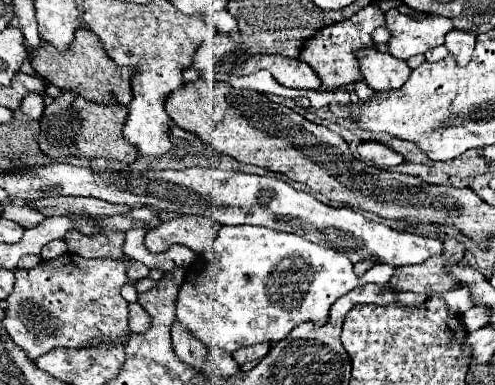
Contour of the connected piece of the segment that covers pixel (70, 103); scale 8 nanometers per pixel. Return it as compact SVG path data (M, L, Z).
M61 91L59 97L55 97L49 105L45 105L45 111L41 115L39 147L45 155L53 159L67 157L67 155L109 157L129 165L137 159L137 151L121 135L125 119L127 119L127 107L119 105L117 101L101 105L101 103L85 99L79 93Z

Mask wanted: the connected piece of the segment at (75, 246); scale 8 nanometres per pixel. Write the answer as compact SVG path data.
M69 231L65 235L65 243L71 253L81 257L95 257L95 259L123 259L123 241L125 233L121 231L107 231L85 237L77 231Z

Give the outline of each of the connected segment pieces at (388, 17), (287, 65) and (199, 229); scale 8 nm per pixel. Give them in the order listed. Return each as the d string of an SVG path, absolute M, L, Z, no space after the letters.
M397 9L385 13L385 27L391 33L387 51L397 59L409 59L413 55L425 53L431 47L443 45L447 31L453 29L451 19L439 15L425 15L425 19L409 19Z
M257 55L249 61L239 63L233 73L235 75L249 75L255 71L267 69L273 73L277 83L293 89L319 89L321 79L315 75L315 71L303 63L301 59L289 59L283 55Z
M183 215L183 219L179 217L151 229L145 235L145 245L151 253L163 253L171 245L185 245L199 255L211 247L215 235L219 233L219 227L221 225L211 217Z

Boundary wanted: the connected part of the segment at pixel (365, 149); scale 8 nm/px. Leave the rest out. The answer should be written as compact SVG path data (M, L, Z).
M365 141L357 147L357 153L361 155L363 161L369 161L377 167L393 167L393 165L401 165L405 159L393 151L387 145L381 145L379 141Z

